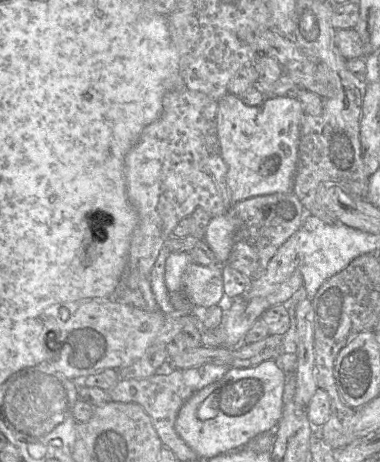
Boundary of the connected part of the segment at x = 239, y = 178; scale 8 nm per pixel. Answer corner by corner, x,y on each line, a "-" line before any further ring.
229,93
218,101
216,134
228,167
226,182
233,204
251,197
293,192
304,115
299,100
290,97
266,97
260,106
252,107

